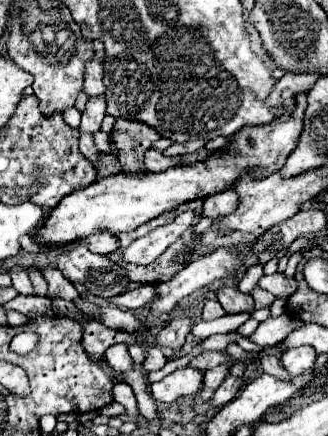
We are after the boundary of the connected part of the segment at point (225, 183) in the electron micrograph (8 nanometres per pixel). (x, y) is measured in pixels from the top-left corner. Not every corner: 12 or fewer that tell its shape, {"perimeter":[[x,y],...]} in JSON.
{"perimeter":[[287,121],[239,131],[205,163],[111,175],[63,197],[39,229],[63,245],[141,223],[277,171],[297,147]]}

